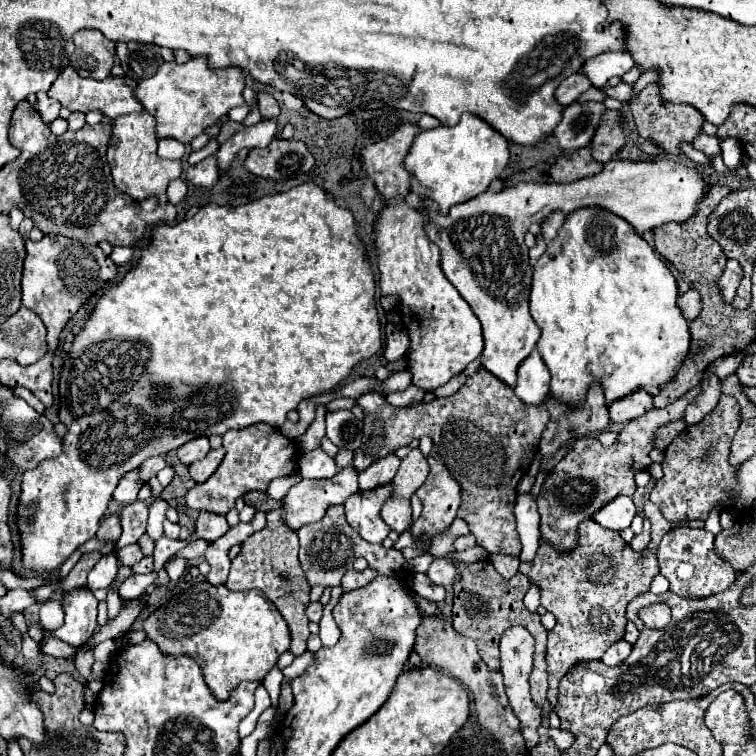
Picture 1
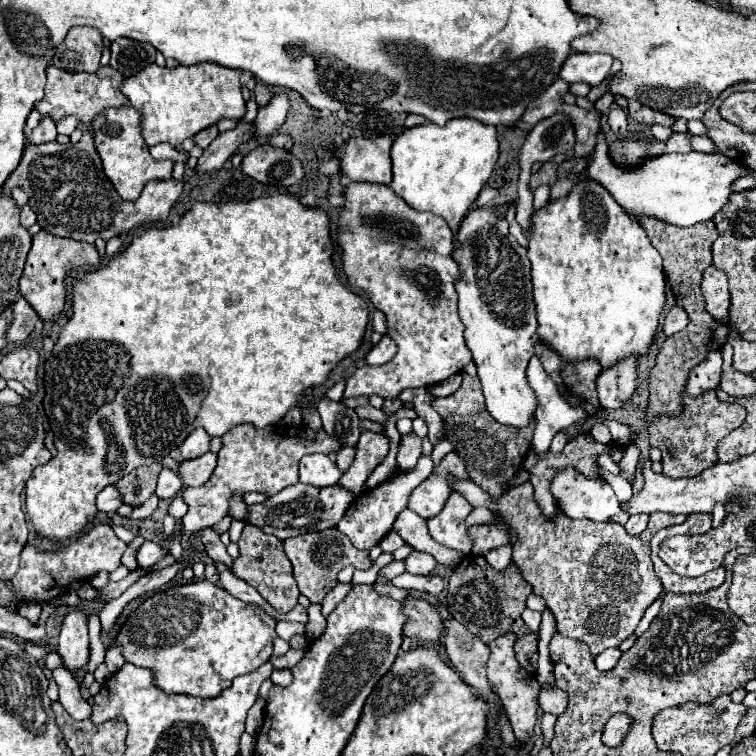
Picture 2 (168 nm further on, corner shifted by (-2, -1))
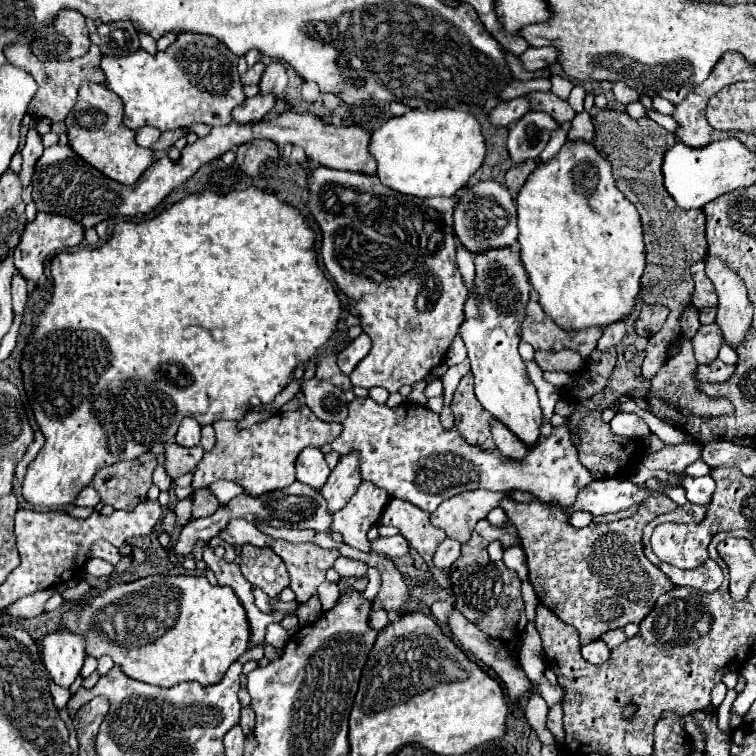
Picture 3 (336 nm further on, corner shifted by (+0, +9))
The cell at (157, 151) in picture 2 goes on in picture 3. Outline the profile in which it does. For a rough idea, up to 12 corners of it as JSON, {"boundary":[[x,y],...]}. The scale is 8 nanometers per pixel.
{"boundary":[[154,126],[136,130],[138,144],[150,148],[160,138]]}

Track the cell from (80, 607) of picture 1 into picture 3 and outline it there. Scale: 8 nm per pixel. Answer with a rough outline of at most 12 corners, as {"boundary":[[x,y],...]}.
{"boundary":[[68,630],[42,640],[50,678],[68,688],[86,658],[84,636]]}

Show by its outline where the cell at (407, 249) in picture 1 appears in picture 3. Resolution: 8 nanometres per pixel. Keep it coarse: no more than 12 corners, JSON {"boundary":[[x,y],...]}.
{"boundary":[[318,166],[308,208],[398,392],[446,360],[468,290],[452,198]]}

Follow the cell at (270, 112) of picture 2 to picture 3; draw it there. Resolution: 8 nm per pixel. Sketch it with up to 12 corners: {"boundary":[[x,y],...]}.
{"boundary":[[272,62],[260,80],[260,94],[280,100],[286,94],[284,66]]}

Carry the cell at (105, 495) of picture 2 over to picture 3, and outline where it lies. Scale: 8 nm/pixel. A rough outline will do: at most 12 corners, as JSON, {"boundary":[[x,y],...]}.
{"boundary":[[92,486],[84,488],[76,506],[96,506],[100,496]]}

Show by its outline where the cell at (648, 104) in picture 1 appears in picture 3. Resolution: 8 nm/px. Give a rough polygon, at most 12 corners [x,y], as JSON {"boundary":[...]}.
{"boundary":[[614,82],[614,96],[618,102],[632,104],[640,94],[624,82]]}

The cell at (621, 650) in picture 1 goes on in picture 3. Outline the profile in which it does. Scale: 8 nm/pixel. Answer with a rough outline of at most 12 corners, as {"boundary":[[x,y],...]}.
{"boundary":[[602,640],[582,646],[590,664],[604,664],[610,648]]}

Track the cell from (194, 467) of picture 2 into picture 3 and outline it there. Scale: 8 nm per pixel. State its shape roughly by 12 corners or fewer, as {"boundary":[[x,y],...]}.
{"boundary":[[166,446],[164,468],[172,480],[192,472],[204,450]]}

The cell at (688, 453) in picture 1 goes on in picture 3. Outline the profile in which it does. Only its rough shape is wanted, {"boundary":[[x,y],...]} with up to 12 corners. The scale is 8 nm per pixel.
{"boundary":[[692,342],[652,378],[648,410],[674,428],[728,416],[728,398],[700,392]]}

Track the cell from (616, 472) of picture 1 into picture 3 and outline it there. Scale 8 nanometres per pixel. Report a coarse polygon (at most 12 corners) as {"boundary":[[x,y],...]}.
{"boundary":[[498,420],[492,422],[492,438],[506,458],[524,458],[532,446]]}

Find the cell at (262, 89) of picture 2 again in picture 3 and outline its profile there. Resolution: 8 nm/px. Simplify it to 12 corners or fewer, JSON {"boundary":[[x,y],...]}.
{"boundary":[[256,64],[242,74],[242,84],[258,84],[264,72],[264,64]]}

